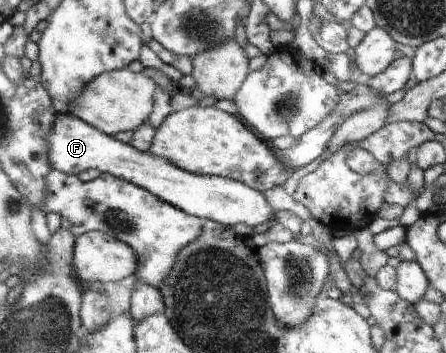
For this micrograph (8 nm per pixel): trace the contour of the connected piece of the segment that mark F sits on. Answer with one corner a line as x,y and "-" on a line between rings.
69,114
57,115
55,128
49,134
48,140
48,154
53,169
69,175
77,175
93,168
101,173
113,174
116,178
141,186
177,209
185,210
185,213
198,218
213,220
230,228
245,224
259,230
267,225
269,219
275,218
274,214
277,212
268,204
263,192
245,185
242,181
185,171
164,157
142,152

